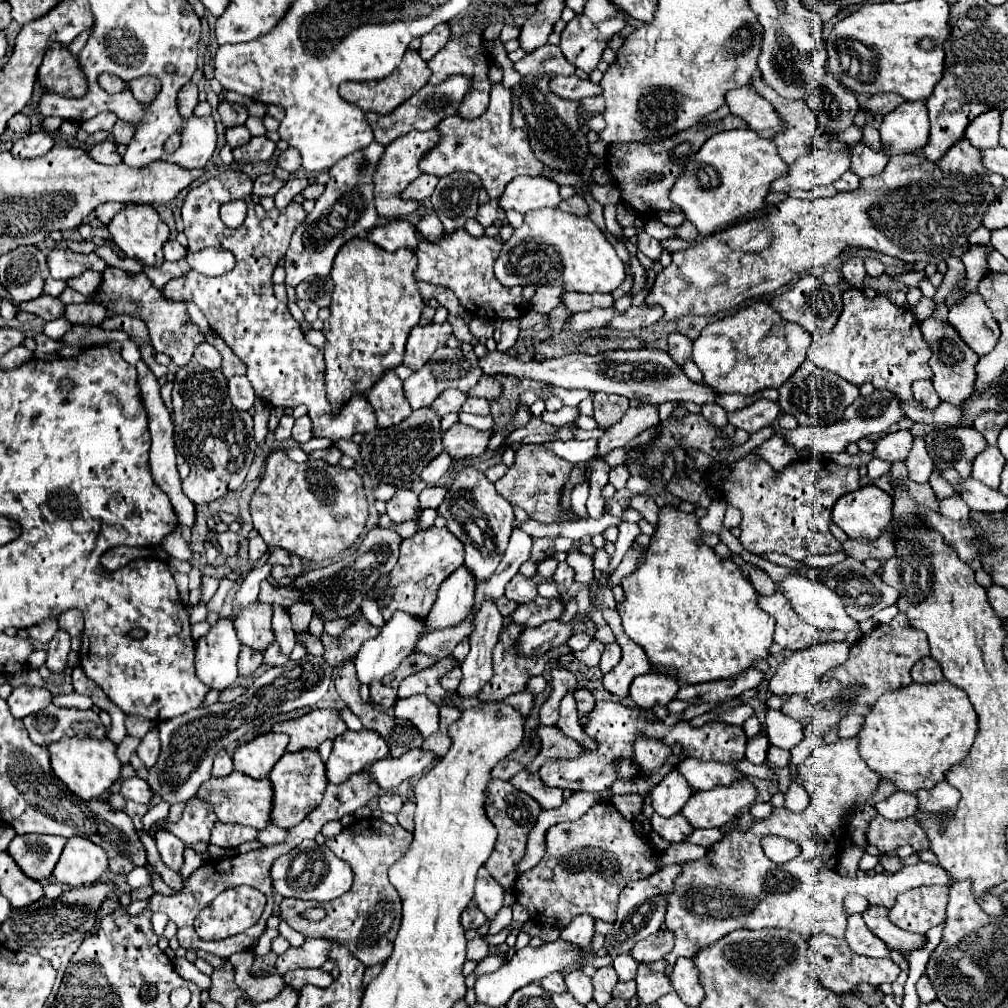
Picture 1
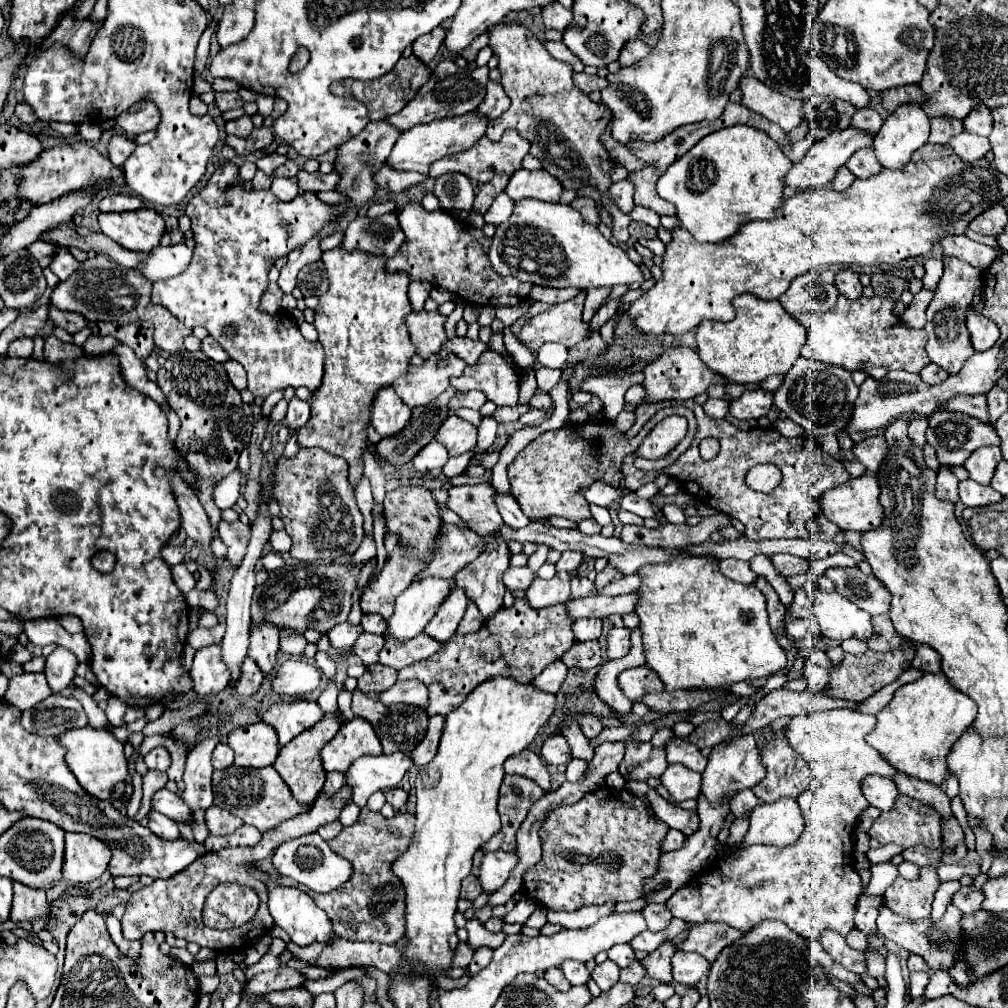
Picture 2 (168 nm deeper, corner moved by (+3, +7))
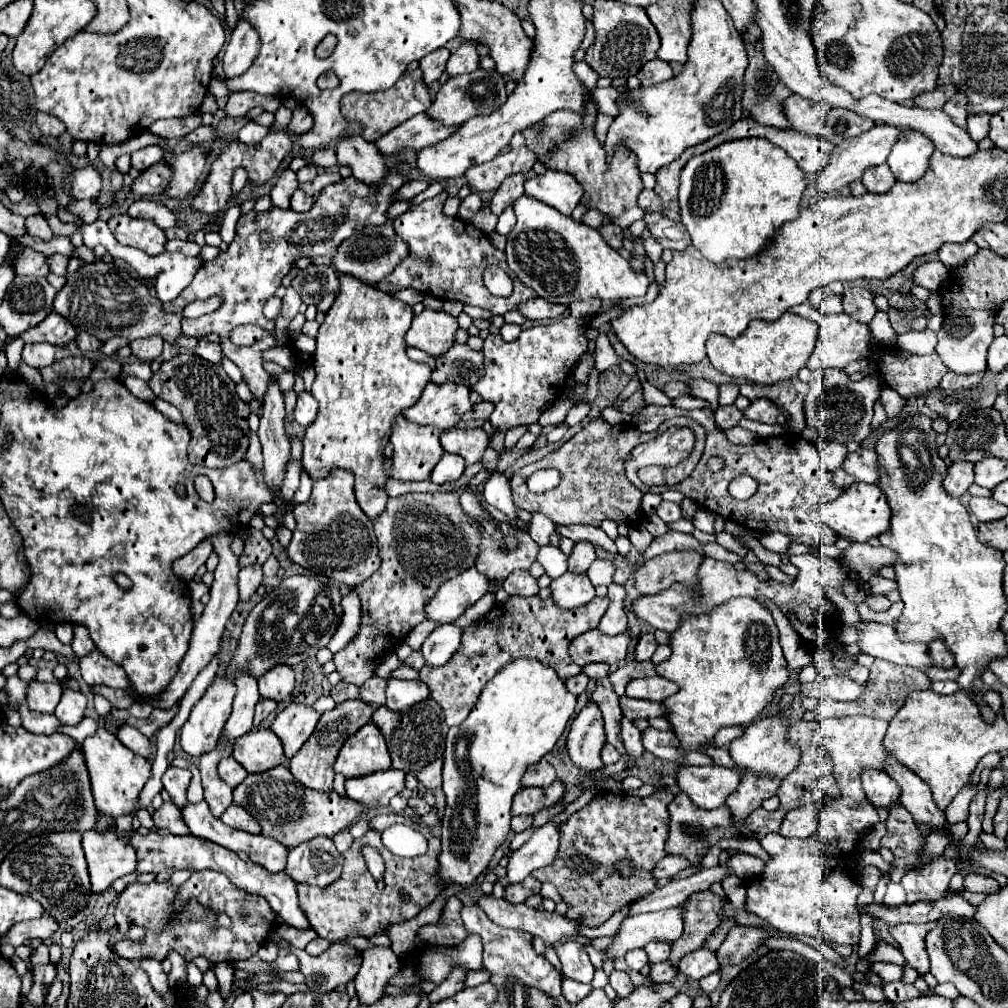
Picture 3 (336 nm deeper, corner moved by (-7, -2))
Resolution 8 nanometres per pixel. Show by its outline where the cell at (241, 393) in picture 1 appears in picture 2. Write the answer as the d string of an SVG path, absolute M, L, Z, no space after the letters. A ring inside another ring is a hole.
M228 360L228 362L224 364L224 368L226 368L226 374L228 378L230 378L230 382L234 384L234 388L236 388L238 392L246 390L247 375L246 370L242 368L242 364L238 364L235 360Z

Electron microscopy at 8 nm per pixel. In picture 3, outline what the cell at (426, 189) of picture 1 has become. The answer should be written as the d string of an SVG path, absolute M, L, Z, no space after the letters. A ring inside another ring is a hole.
M348 135L336 141L336 157L340 165L352 169L352 175L364 183L382 183L388 167L374 143Z

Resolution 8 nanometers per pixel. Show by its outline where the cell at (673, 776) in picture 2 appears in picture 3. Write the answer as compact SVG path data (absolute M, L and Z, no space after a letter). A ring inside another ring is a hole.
M720 765L704 767L680 767L676 779L682 791L702 809L722 807L740 785L740 773Z

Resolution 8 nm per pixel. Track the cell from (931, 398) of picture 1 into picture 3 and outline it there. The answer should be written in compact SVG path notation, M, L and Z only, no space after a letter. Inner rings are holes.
M948 371L944 375L944 379L940 381L940 387L942 389L950 389L950 391L958 391L958 389L972 389L980 383L984 373L976 373L976 375L958 375L958 373L952 373Z

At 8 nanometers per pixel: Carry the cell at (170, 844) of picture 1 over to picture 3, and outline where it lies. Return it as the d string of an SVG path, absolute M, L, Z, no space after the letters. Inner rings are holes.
M164 801L162 807L152 813L152 817L154 817L156 829L166 829L172 835L188 835L190 833L188 825L182 819L180 809L176 809L176 805L172 805L170 801Z

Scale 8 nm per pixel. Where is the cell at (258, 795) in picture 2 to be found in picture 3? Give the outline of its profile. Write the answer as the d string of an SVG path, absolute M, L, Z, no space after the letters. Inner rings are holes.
M276 765L266 773L248 775L244 783L234 789L234 803L244 805L256 821L262 825L262 835L276 841L284 841L288 847L296 847L318 835L334 837L336 833L348 829L364 813L364 805L332 791L314 791L296 781L286 765Z

